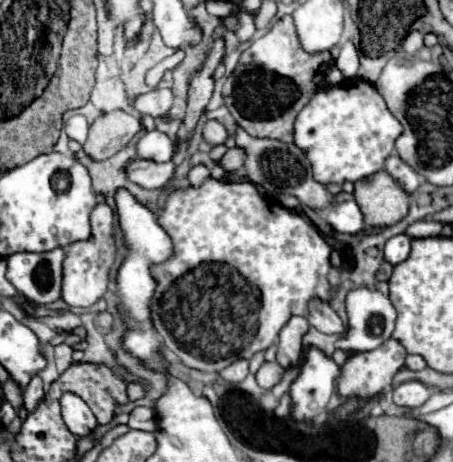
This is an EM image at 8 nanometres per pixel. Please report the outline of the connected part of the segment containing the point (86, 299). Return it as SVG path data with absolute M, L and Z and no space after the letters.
M97 204L91 212L91 238L83 242L75 242L65 250L63 260L63 292L61 298L69 306L93 306L97 300L101 300L109 286L109 272L115 264L115 224L117 218L113 210L107 204Z

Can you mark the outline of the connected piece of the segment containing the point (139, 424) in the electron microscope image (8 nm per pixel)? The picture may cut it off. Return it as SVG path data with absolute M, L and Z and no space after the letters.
M135 408L129 418L129 428L133 430L147 430L147 432L157 432L159 426L159 416L153 408Z

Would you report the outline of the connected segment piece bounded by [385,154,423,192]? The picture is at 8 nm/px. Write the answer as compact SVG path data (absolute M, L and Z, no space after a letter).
M391 154L387 160L385 160L385 170L407 190L407 192L413 192L419 184L421 184L421 176L407 164L403 162L397 154Z

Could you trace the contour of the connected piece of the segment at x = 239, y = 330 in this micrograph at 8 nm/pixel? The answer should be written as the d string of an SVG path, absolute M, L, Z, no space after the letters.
M209 176L197 188L195 186L175 188L167 196L165 206L163 206L157 222L169 234L169 238L173 240L173 256L169 260L161 262L161 264L151 266L151 276L157 282L155 294L151 298L151 322L153 322L153 328L157 330L157 334L163 338L165 346L189 368L195 368L195 370L201 370L201 372L221 372L233 360L239 360L239 358L249 360L255 352L269 348L277 340L277 334L279 334L281 326L289 320L289 316L293 316L293 314L305 316L307 314L307 302L311 298L315 298L315 296L317 298L329 298L331 296L329 282L327 282L327 272L331 268L331 264L329 264L331 246L325 242L323 234L303 214L287 210L287 208L283 208L275 202L267 202L257 192L253 182L223 182L223 180L215 180L215 178Z

